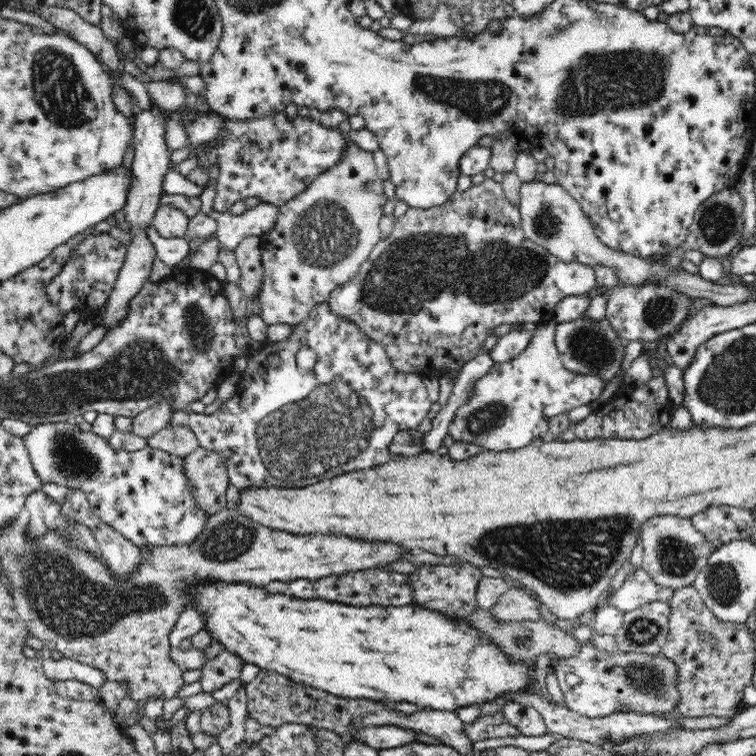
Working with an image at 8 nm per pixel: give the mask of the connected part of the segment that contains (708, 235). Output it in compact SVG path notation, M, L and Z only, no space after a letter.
M734 188L724 189L707 199L695 212L684 249L699 250L704 257L731 256L740 247L740 235L743 230L743 200Z

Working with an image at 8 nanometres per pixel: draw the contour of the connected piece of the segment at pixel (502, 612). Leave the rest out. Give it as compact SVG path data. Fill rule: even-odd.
M510 584L510 588L499 598L498 604L489 610L499 622L506 624L524 620L534 622L540 621L541 618L539 604L540 602L526 589Z

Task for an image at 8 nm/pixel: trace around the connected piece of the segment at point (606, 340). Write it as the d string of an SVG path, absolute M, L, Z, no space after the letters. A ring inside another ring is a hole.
M583 315L566 323L558 323L555 333L555 346L564 367L578 374L596 374L609 384L612 379L624 379L620 375L625 348L628 342L622 340L616 333L614 326L606 318L594 321L591 318L583 318Z

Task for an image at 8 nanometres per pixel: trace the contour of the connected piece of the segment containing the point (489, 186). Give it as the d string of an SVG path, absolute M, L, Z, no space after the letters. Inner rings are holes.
M485 179L482 183L472 185L468 190L456 192L444 203L437 207L421 208L408 207L407 211L396 218L393 222L393 229L386 237L381 240L371 250L368 260L361 264L360 270L348 282L335 288L328 297L328 308L341 316L344 320L354 322L356 327L364 335L378 342L389 357L392 367L396 371L404 373L416 373L420 371L420 376L430 376L448 374L452 382L458 378L458 372L462 366L467 364L472 358L480 354L482 346L488 337L490 330L502 325L515 323L535 323L540 324L545 320L553 320L554 311L558 303L566 296L578 296L588 293L595 287L596 277L594 269L591 266L580 264L579 262L564 262L555 256L552 256L543 246L532 242L526 238L521 225L521 214L519 207L511 204L506 198L502 185L493 179Z

